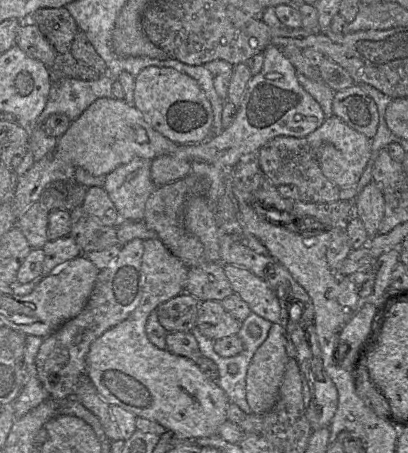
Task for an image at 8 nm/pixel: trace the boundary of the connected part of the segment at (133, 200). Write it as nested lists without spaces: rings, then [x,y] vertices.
[[[134,158],[105,176],[104,190],[113,202],[120,221],[140,221],[145,204],[156,186],[151,180],[151,160]]]

